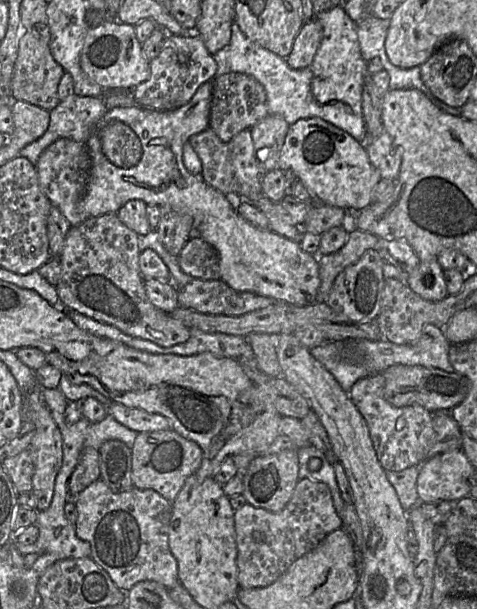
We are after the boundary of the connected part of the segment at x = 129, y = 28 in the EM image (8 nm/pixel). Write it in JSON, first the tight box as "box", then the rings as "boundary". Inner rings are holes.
{"box":[80,19,150,90],"boundary":[[[109,19],[86,33],[80,55],[83,71],[105,90],[133,90],[150,76],[150,61],[142,52],[133,25]]]}

